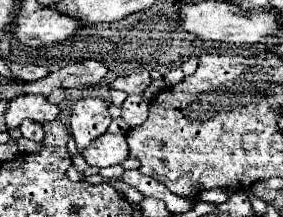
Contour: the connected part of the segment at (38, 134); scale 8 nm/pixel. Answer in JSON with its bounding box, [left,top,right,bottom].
[20,121,44,141]

